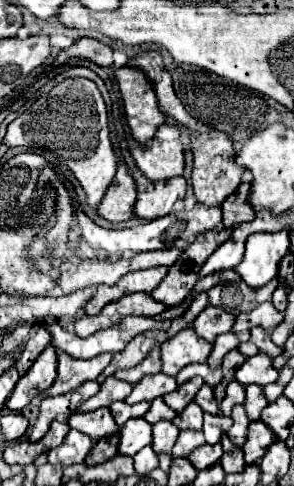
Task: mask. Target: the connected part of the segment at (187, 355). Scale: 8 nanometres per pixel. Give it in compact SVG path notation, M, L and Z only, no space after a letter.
M193 327L179 331L175 337L161 343L163 373L177 375L189 363L205 363L211 353L211 343L197 337Z

